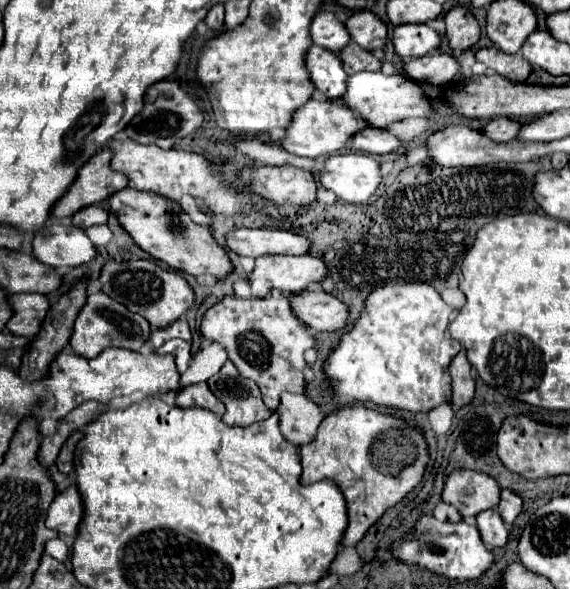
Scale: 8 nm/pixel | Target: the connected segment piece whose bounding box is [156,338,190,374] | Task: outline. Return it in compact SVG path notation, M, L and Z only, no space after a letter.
M176 338L176 340L168 340L164 346L160 346L160 350L156 350L158 354L174 354L176 356L176 366L178 372L182 374L188 368L188 360L190 360L190 344Z

